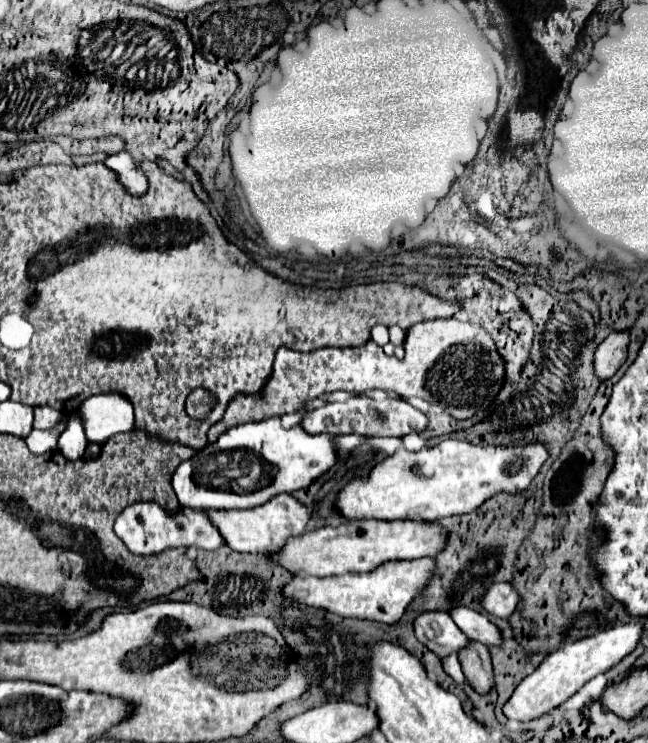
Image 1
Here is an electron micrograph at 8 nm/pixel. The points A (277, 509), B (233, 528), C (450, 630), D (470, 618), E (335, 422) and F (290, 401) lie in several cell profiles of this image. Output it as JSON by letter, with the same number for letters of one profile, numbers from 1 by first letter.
{"A":1,"B":1,"C":2,"D":3,"E":4,"F":5}

